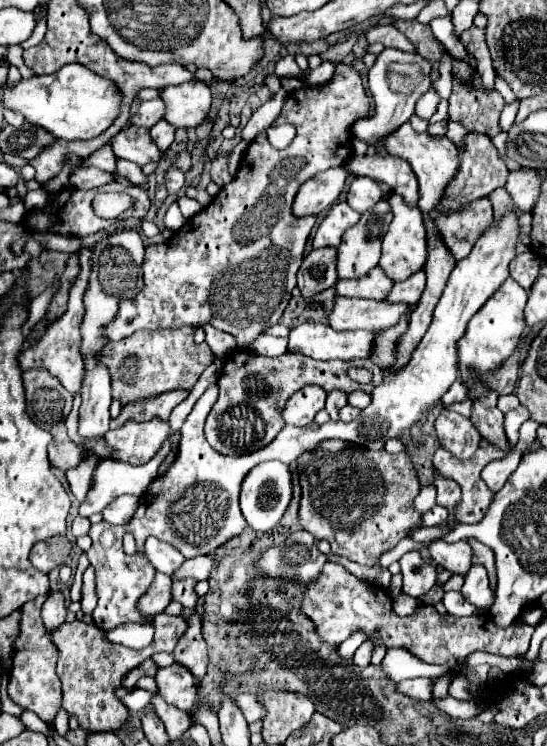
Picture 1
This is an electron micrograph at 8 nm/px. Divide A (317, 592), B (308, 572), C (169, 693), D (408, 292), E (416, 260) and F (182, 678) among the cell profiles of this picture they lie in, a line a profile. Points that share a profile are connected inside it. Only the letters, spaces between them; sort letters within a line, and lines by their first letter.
A
B
C F
D
E

